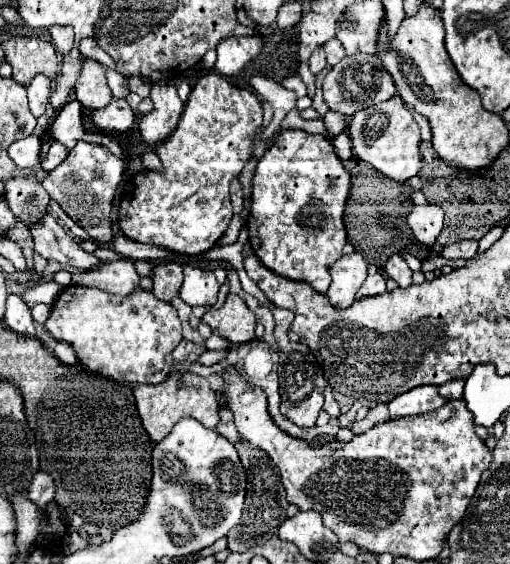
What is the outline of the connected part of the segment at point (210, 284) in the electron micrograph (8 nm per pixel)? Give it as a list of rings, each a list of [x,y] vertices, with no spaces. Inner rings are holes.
[[[183,266],[183,284],[179,288],[179,298],[189,306],[211,306],[217,300],[219,284],[213,270]]]

